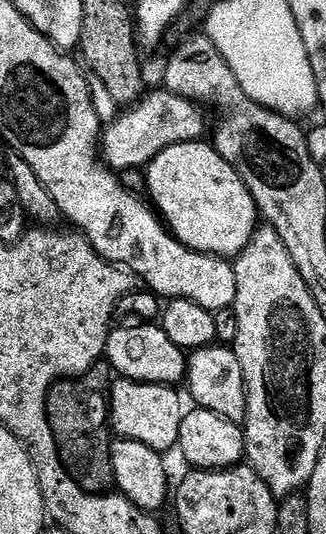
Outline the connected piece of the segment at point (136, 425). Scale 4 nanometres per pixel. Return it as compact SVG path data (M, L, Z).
M118 378L112 384L109 399L112 434L122 439L143 441L143 445L162 453L168 453L172 447L174 450L179 444L183 406L180 397L173 391L176 390L172 386Z

